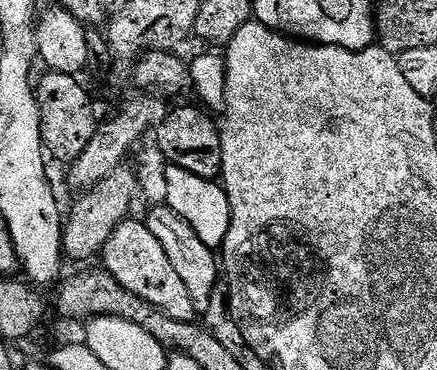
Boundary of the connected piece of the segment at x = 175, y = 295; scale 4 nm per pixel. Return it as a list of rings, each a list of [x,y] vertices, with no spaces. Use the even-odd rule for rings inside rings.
[[[128,220],[121,223],[105,244],[101,255],[101,266],[115,277],[121,288],[133,292],[133,296],[141,296],[141,300],[145,300],[165,316],[182,322],[196,321],[197,311],[193,300],[189,300],[189,291],[185,289],[181,275],[169,261],[165,248],[161,248],[161,240],[157,240],[157,236],[149,232],[146,221]]]

